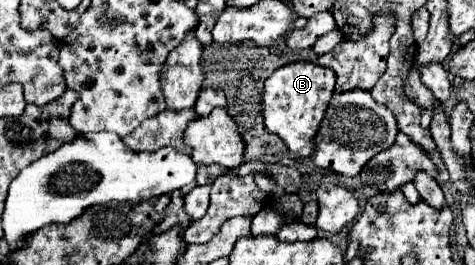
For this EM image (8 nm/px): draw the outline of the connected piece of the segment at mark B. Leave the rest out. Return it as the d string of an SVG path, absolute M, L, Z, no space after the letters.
M296 61L278 67L266 81L262 93L264 125L270 133L276 133L296 157L310 157L314 151L314 135L324 119L328 101L334 93L336 73L328 67L320 67L310 61Z

